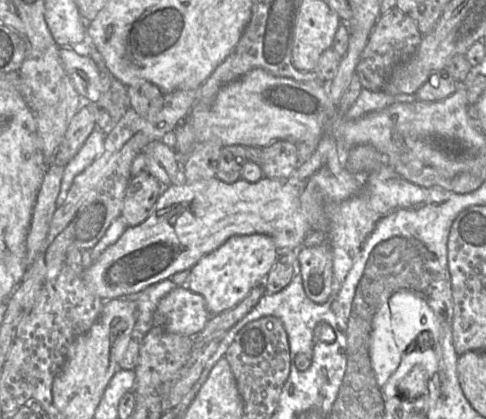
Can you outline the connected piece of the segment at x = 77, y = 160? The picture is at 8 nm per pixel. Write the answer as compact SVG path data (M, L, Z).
M98 128L93 130L79 152L63 167L63 178L57 198L57 206L64 203L74 178L103 154L104 140L104 131Z

